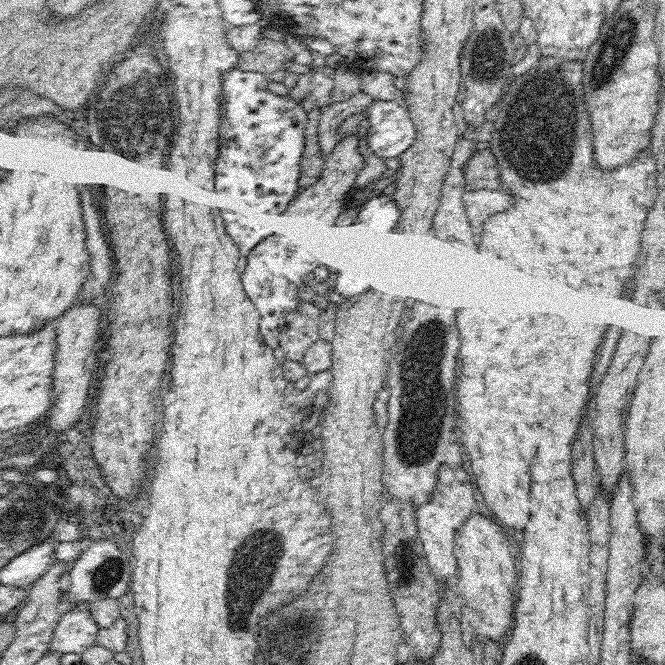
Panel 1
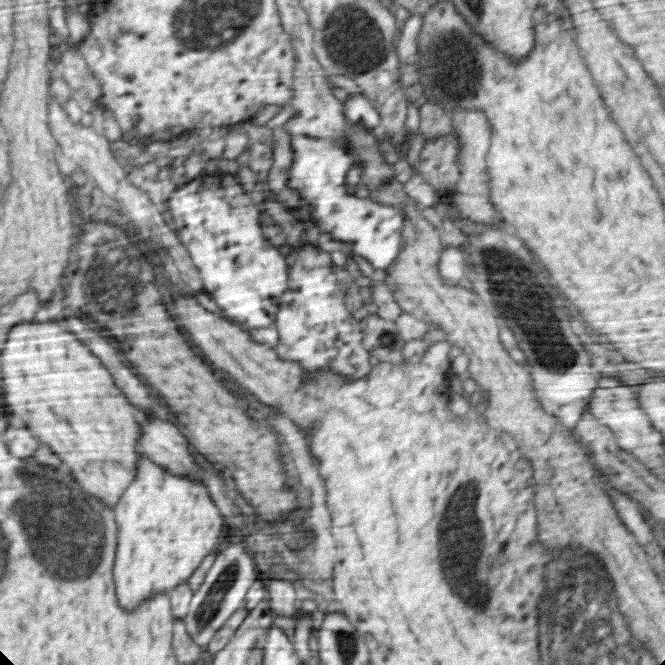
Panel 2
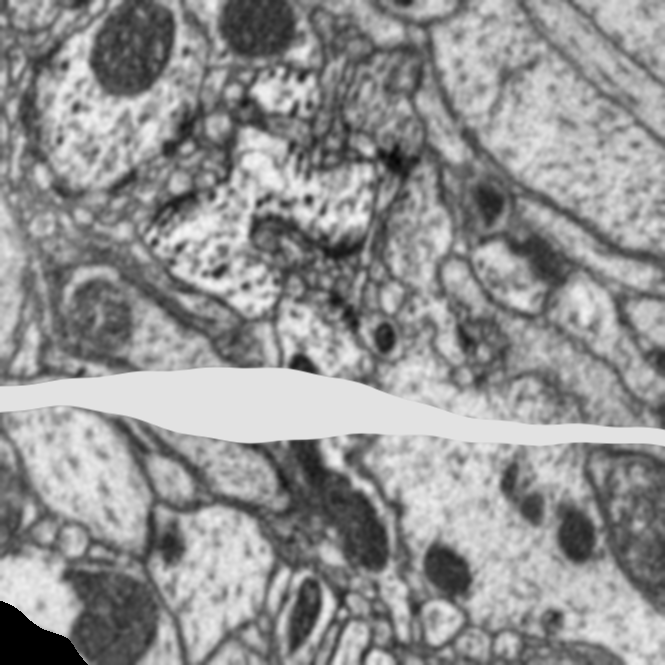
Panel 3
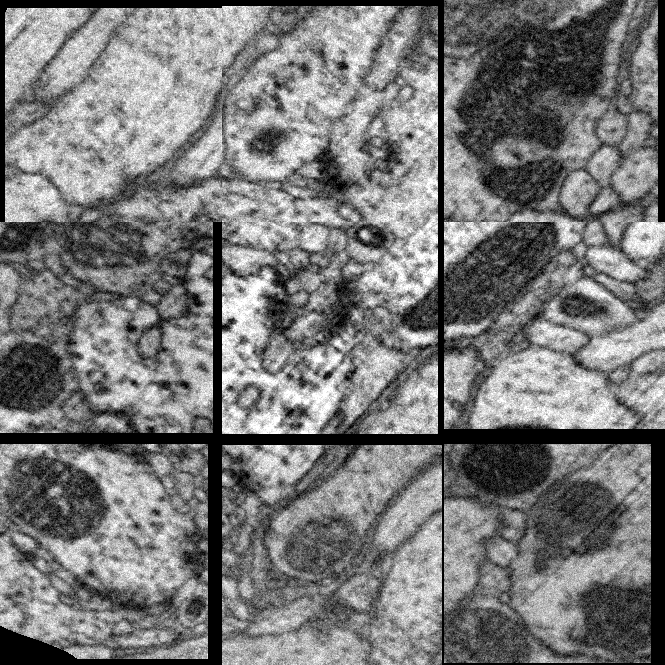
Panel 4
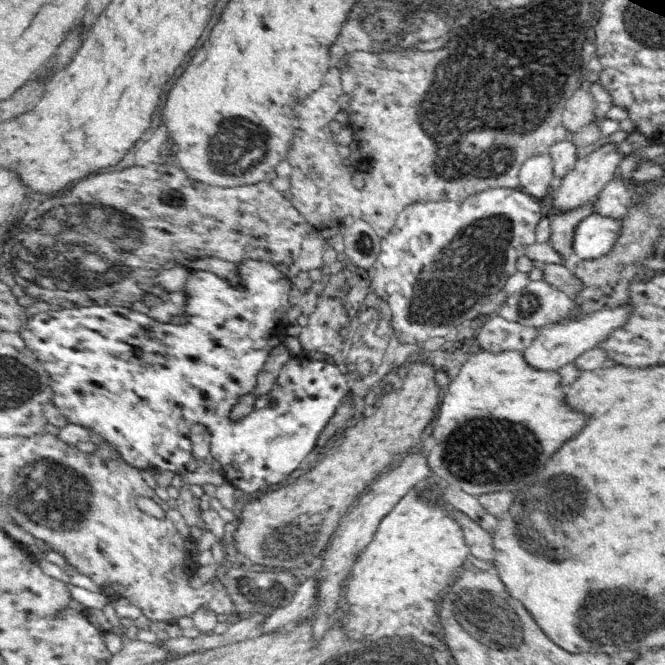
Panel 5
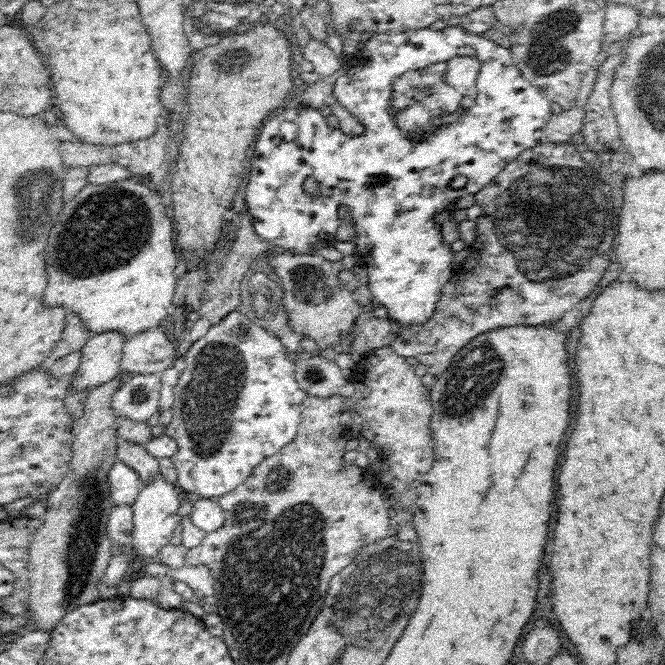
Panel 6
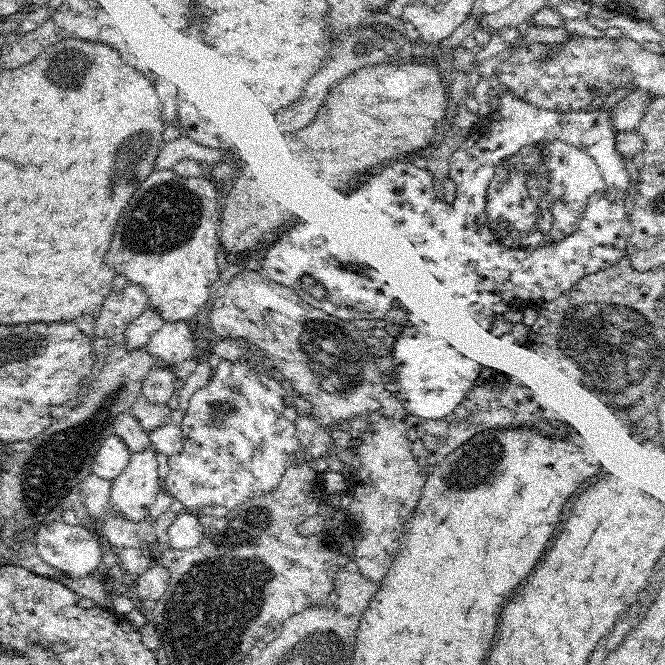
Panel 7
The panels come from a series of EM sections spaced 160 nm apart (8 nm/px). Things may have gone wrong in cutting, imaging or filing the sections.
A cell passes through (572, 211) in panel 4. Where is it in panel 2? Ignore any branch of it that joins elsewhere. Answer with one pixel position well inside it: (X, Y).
(342, 647)

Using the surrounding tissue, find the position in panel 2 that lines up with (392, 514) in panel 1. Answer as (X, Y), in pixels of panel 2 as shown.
(556, 413)

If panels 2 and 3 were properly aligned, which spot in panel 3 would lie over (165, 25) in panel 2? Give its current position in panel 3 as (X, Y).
(89, 73)

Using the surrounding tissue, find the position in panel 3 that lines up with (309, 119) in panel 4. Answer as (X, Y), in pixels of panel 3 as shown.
(523, 293)

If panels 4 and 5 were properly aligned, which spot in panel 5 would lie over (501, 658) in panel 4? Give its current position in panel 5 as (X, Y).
(508, 633)

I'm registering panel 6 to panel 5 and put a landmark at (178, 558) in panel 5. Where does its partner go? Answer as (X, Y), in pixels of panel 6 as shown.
(315, 2)

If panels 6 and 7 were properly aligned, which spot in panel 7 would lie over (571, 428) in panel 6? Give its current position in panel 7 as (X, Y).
(525, 570)

